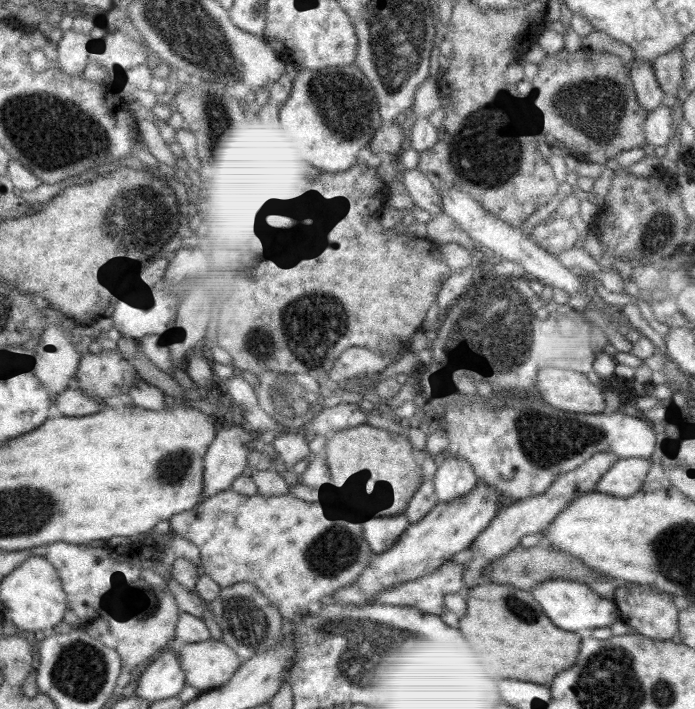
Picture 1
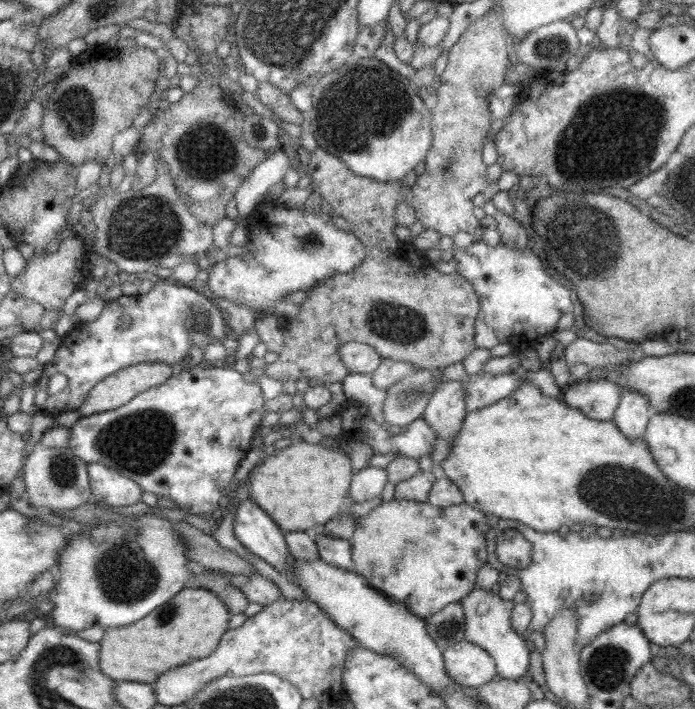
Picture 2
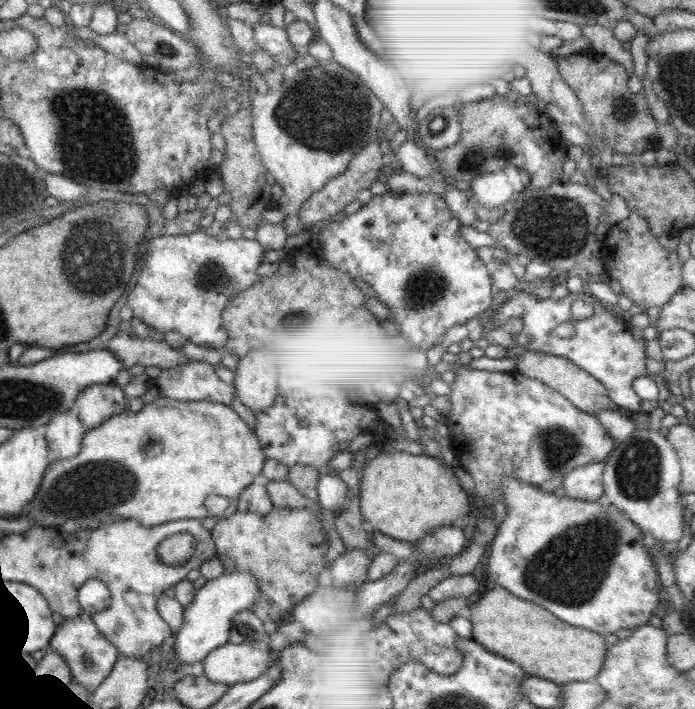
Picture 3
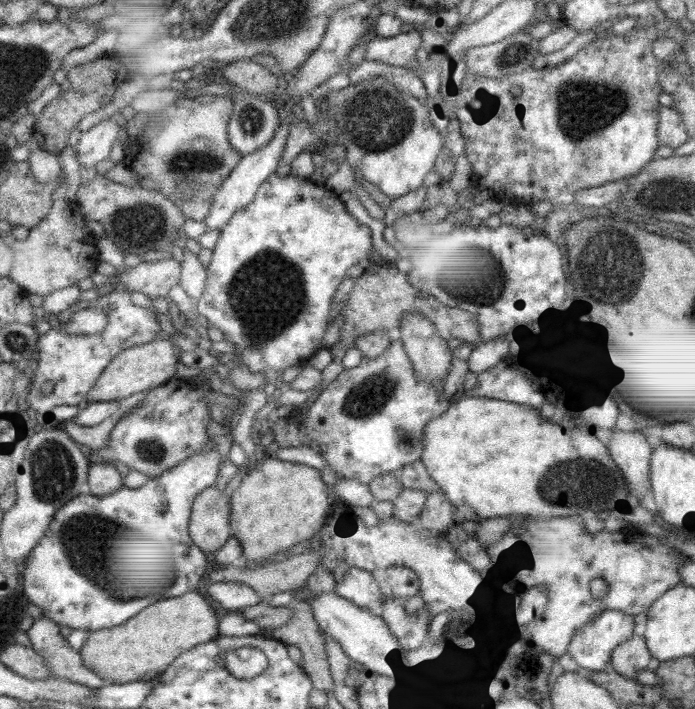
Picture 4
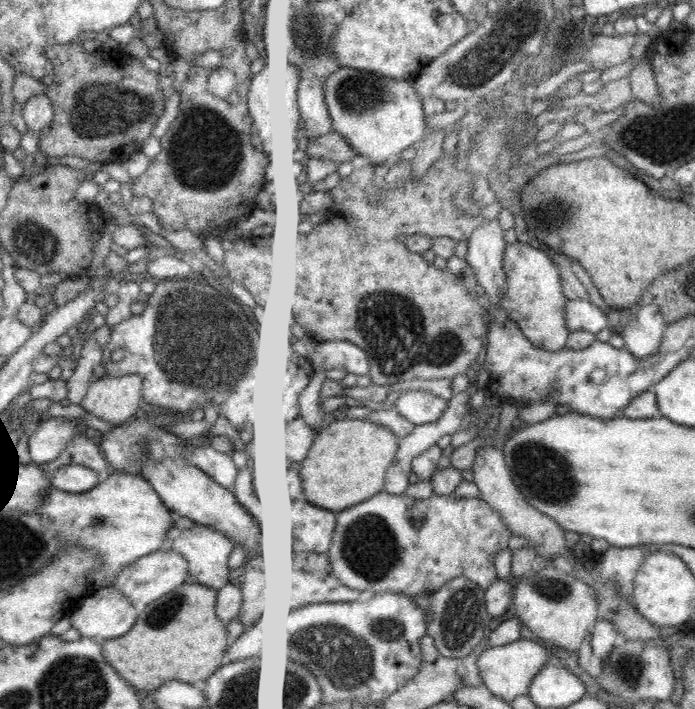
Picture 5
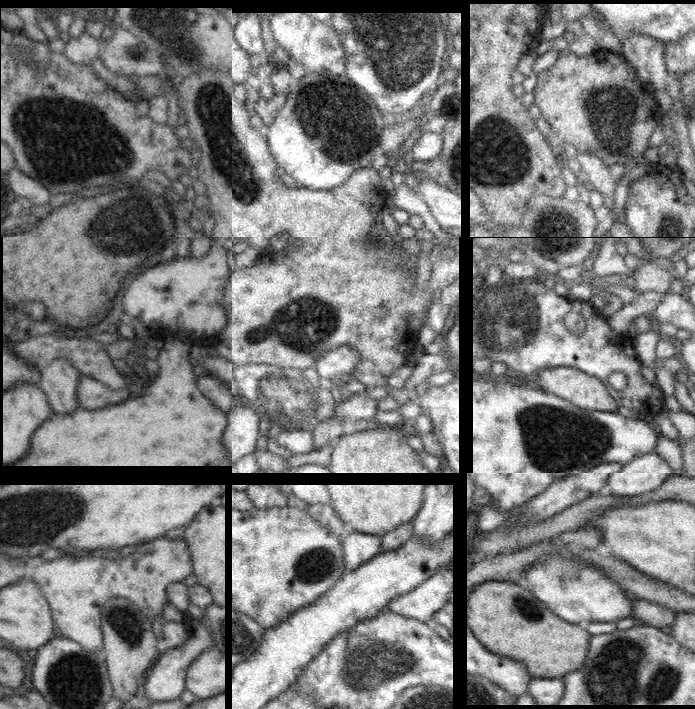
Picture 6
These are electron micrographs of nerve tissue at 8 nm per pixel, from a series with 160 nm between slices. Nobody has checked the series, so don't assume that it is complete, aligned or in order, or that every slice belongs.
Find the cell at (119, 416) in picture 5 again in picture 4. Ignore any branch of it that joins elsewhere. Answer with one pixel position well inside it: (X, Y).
(138, 369)

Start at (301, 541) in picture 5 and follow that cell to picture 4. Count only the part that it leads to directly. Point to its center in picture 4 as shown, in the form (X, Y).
(360, 587)

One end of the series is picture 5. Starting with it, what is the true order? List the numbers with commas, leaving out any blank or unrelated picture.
5, 1, 6, 2, 3, 4

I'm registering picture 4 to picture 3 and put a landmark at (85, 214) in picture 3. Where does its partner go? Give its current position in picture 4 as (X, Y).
(609, 214)

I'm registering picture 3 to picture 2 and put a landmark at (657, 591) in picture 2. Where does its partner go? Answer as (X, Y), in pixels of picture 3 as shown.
(37, 591)

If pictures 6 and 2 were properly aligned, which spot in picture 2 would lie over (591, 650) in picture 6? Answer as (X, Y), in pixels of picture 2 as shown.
(106, 655)

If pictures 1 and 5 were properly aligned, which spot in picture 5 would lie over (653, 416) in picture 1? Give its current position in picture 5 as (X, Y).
(35, 416)

